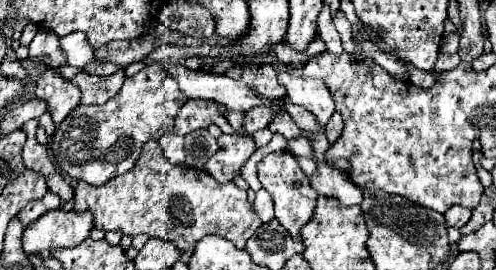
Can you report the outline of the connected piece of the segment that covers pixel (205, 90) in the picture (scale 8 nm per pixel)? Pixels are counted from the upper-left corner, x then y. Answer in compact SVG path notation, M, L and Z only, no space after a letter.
M168 66L164 72L178 82L178 88L186 98L206 98L218 104L230 106L230 110L250 110L264 102L264 98L256 96L254 88L246 86L240 80L232 80L226 74L214 74L204 70L188 70L182 66Z

